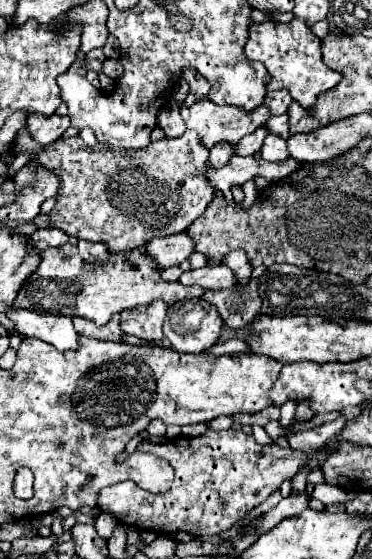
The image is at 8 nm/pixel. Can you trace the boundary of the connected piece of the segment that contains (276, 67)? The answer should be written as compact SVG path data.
M293 20L291 24L253 24L249 28L249 40L245 46L245 56L251 60L259 60L265 64L271 74L271 82L267 90L287 90L293 100L301 104L301 108L311 110L317 102L317 96L331 90L341 82L341 74L327 68L321 60L321 40L307 30L303 20Z

